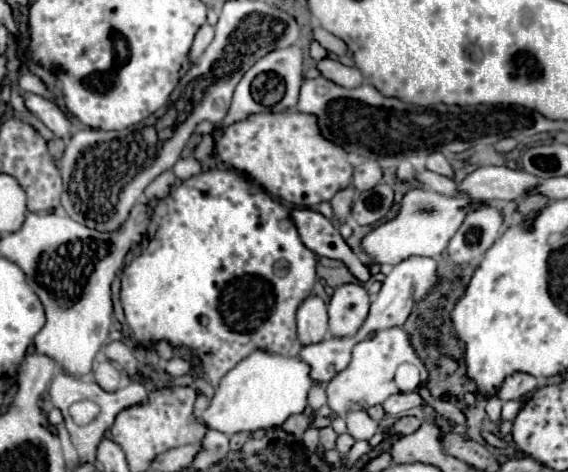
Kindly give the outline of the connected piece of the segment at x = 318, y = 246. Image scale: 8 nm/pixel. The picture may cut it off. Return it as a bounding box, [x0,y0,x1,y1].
[291,209,371,283]

